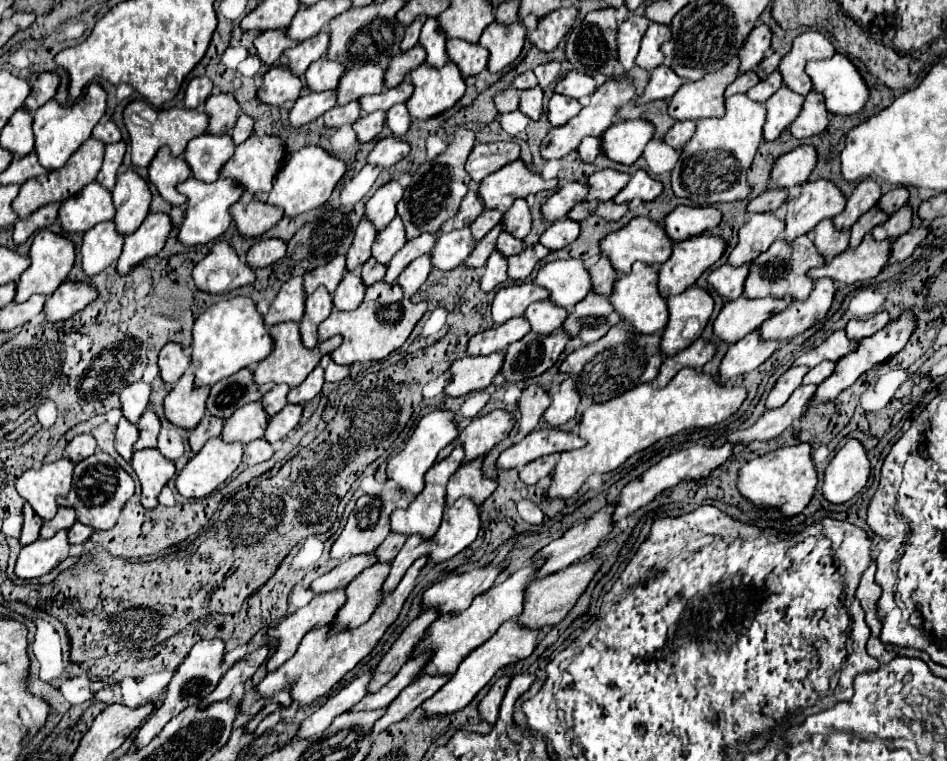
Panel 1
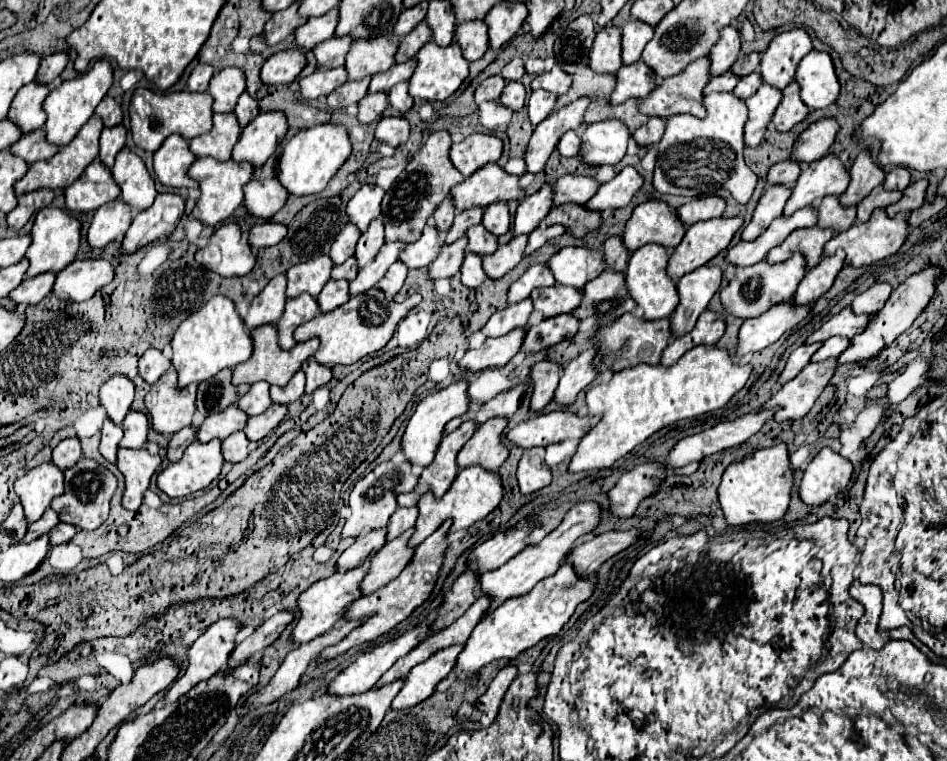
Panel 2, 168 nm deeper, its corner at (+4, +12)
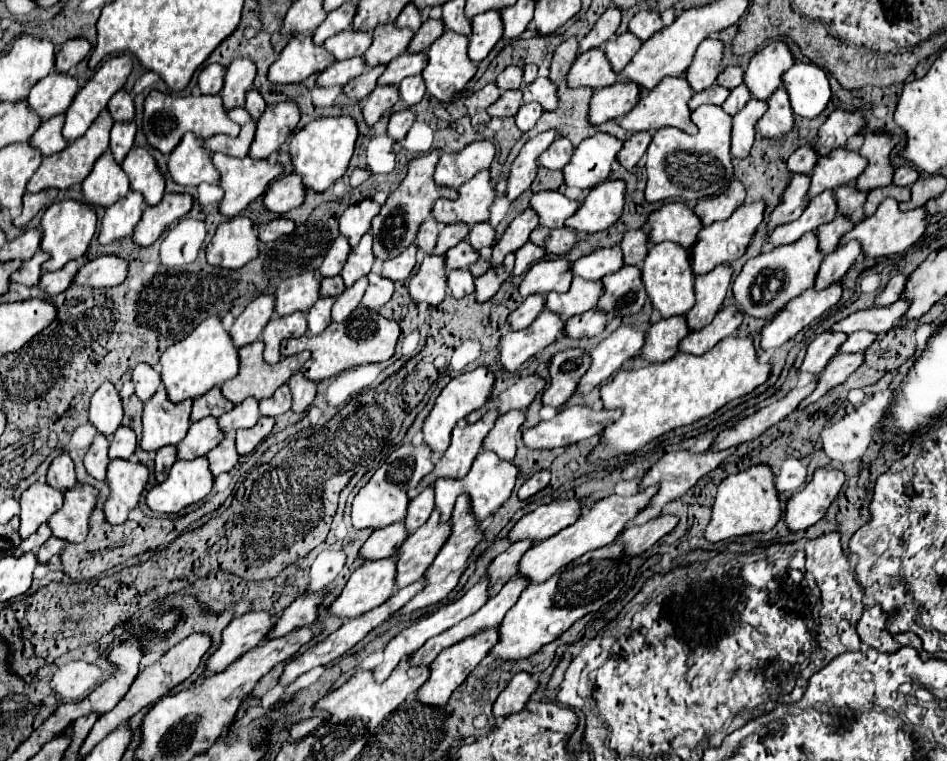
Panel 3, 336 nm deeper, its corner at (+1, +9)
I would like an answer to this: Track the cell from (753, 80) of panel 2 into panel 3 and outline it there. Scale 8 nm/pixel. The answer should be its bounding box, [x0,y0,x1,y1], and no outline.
[721,85,751,115]

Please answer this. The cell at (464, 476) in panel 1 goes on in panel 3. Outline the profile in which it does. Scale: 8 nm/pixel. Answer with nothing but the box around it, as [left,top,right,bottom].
[483,411,525,461]

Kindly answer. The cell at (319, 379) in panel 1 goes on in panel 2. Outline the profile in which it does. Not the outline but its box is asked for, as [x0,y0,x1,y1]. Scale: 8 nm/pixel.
[270,370,306,404]

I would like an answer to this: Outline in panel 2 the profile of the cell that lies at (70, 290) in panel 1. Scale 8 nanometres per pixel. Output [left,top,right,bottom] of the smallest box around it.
[52,258,112,302]

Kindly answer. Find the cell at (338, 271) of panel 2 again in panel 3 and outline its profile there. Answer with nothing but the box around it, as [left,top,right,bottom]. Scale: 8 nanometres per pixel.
[319,275,345,297]

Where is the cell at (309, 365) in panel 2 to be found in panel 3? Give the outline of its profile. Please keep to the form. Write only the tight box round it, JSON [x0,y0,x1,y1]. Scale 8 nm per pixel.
[287,373,317,413]

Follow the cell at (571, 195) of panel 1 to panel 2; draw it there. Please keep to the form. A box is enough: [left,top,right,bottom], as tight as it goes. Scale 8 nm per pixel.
[514,184,554,236]

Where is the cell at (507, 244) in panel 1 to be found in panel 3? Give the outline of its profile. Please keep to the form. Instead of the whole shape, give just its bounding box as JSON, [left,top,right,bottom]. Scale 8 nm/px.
[445,239,479,269]

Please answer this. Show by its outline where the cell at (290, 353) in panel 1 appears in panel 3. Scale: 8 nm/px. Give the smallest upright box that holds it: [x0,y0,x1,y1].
[221,341,309,405]

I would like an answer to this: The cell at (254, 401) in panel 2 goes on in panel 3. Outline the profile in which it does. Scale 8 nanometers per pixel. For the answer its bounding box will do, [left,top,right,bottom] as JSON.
[217,399,259,433]

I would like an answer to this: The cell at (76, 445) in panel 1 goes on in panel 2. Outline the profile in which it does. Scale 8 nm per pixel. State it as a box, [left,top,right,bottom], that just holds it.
[52,436,82,468]

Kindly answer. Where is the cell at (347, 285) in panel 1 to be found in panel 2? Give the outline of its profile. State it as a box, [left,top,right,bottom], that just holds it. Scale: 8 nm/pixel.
[318,280,350,312]

